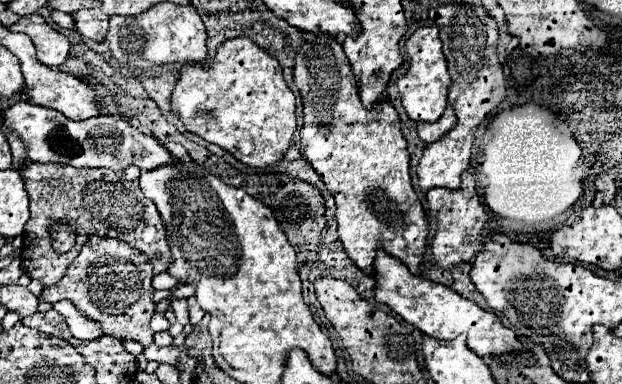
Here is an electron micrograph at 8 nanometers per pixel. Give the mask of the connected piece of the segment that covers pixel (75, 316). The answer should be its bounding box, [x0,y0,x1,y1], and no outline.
[53,300,103,340]

